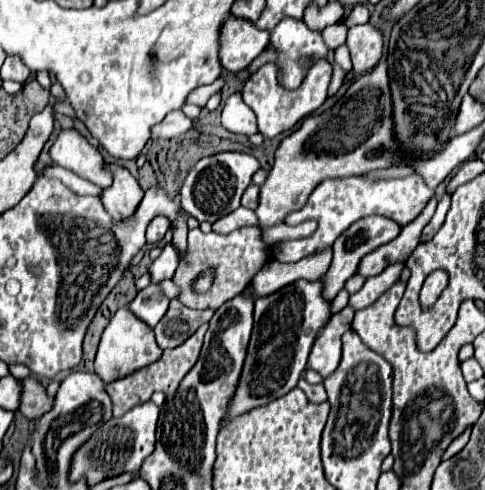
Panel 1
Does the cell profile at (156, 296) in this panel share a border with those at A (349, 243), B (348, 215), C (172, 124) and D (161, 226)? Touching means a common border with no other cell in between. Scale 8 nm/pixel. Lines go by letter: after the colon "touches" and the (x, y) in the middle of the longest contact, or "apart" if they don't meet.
A: apart
B: apart
C: apart
D: apart

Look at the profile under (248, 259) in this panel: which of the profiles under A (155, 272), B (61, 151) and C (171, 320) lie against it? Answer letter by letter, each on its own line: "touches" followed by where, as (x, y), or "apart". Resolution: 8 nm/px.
A: touches (175, 270)
B: apart
C: touches (194, 308)

